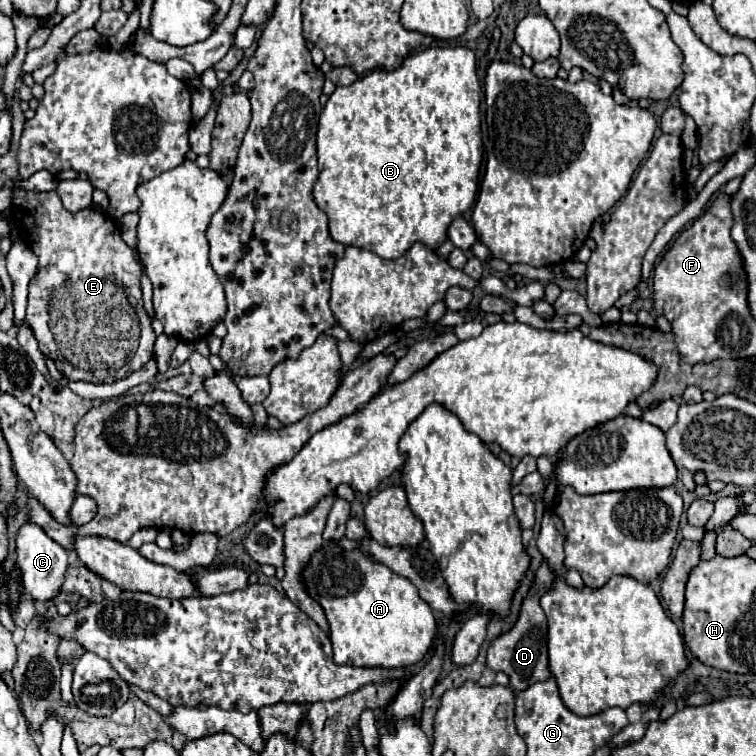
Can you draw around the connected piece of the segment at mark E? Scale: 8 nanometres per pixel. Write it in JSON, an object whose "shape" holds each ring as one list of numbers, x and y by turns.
{"shape":[[16,185,12,193,12,205,20,211,22,223,26,225,18,229,30,235,28,245,38,257,38,271,28,285,28,309,24,317,24,323,38,339,38,349,50,357,58,371,70,381,112,383,138,371,152,359,156,333,150,327,150,317,142,303,140,265,134,251,122,241,114,221,92,209,82,209,78,213,66,211,56,191,40,193]]}

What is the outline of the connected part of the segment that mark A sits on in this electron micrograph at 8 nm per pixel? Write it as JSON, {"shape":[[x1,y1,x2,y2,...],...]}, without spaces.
{"shape":[[338,541,324,543,306,563,302,571,302,581,308,595,318,601,326,613,330,623,330,639,334,649,334,661,338,665,354,665,354,667,410,667,418,663,430,649,432,639,436,635,436,619,428,603,424,603,416,591,416,587,392,573,386,565,372,561,360,549,344,551]]}

